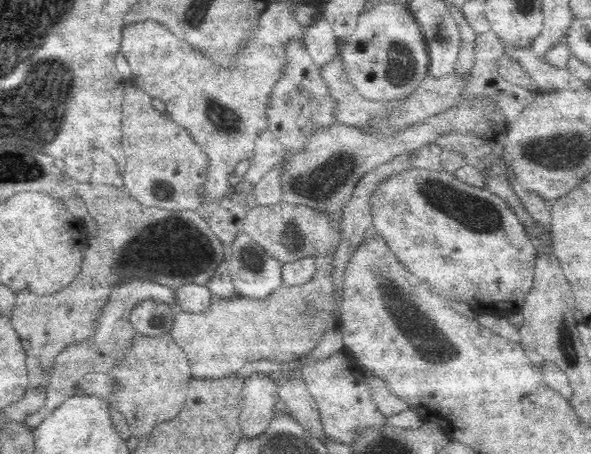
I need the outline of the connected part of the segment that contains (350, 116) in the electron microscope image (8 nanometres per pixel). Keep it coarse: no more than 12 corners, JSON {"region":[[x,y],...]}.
{"region":[[338,54],[320,67],[336,101],[335,122],[362,128],[398,101],[358,94]]}

